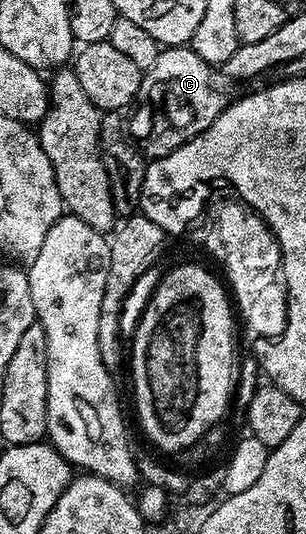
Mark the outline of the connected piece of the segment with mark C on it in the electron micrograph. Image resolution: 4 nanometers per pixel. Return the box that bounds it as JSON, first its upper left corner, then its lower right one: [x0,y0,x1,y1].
[129,46,229,159]

